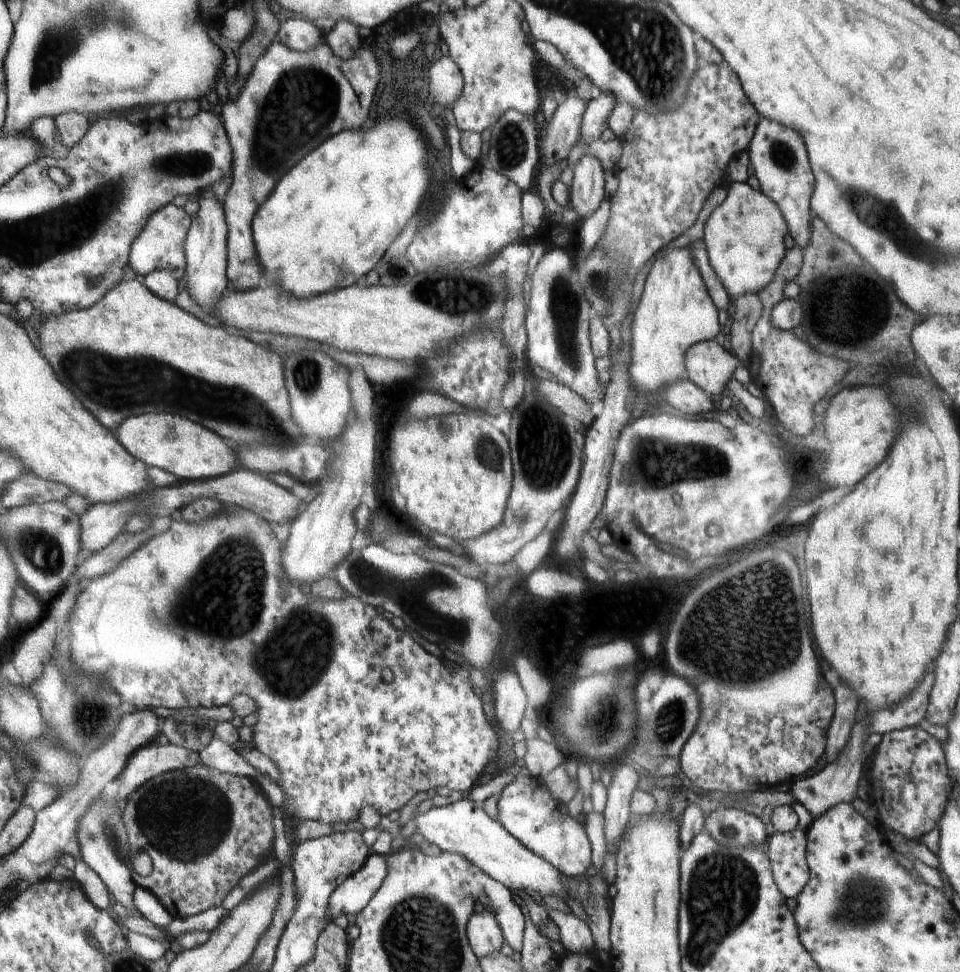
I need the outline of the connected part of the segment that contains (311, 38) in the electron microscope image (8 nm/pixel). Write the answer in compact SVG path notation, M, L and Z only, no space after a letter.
M296 18L286 20L280 26L277 35L280 43L300 52L308 52L316 48L323 38L321 30L314 26L314 22L306 22L306 19L296 20Z

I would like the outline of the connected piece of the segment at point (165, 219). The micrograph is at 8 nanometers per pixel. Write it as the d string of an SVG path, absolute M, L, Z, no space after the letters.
M174 203L167 204L152 215L151 222L132 249L130 264L132 274L142 274L147 277L153 272L169 269L182 280L186 275L186 240L187 235L190 234L190 220L192 218L182 210L182 207Z

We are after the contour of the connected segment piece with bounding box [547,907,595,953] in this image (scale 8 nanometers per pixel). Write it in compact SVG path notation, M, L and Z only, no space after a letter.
M547 907L551 921L558 927L560 942L570 953L592 953L595 949L593 934L586 922L573 914Z

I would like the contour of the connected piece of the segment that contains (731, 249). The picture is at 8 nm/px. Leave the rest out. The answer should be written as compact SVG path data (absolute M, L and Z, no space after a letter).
M747 182L726 183L728 194L725 200L710 214L704 227L703 241L707 248L710 266L725 286L730 300L742 295L757 295L763 291L778 273L779 264L783 262L784 238L789 233L782 209L762 191L754 190Z

